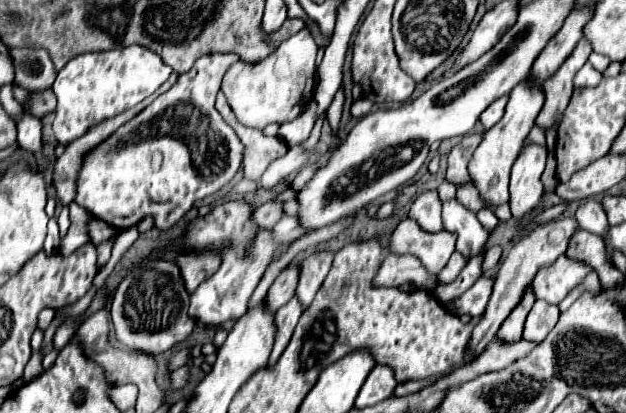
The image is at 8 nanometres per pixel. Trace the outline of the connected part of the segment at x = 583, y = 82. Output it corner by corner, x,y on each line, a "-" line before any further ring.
586,62
580,72
574,76
574,90
580,90
580,88
594,88
598,86
598,82
602,80
602,74
598,70
592,68
590,62

